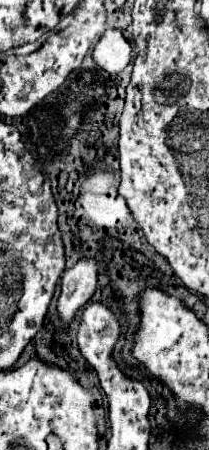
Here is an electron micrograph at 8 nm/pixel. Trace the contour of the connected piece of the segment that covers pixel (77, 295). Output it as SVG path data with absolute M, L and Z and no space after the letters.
M81 259L65 271L61 279L61 295L57 313L63 325L71 325L81 307L87 305L97 285L97 265L93 259Z

